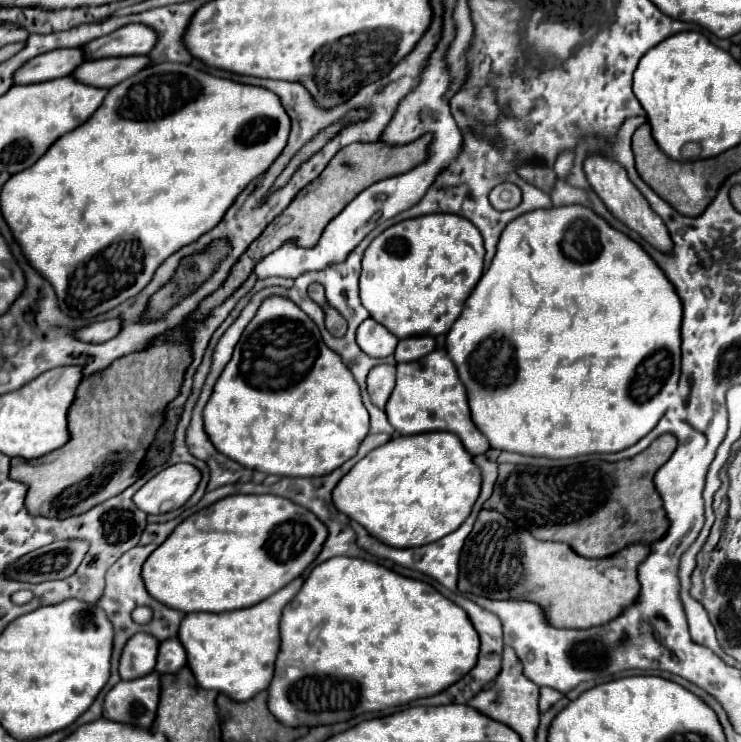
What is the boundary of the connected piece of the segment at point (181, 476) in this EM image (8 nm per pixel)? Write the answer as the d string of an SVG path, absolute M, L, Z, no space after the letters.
M192 464L168 466L134 494L134 504L146 514L160 514L160 504L164 500L174 500L176 506L186 504L186 500L196 492L198 482L200 472Z

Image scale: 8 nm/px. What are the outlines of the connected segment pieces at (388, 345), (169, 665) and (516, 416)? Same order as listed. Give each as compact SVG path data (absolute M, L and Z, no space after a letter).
M368 318L358 326L356 332L358 346L372 358L386 358L396 350L398 338L392 336L382 324Z
M174 636L172 640L164 640L160 644L156 672L160 672L160 674L174 674L182 666L186 666L186 652L184 652L184 646L180 644L178 636Z
M570 204L570 206L558 206L558 208L548 208L548 210L536 210L536 212L528 212L524 216L518 216L516 220L512 220L512 224L508 224L508 228L504 228L502 236L500 236L500 244L498 244L498 252L492 258L490 268L482 274L480 282L476 284L476 288L472 290L472 296L468 296L466 304L464 304L464 312L458 316L458 320L452 324L448 336L446 336L446 352L450 356L450 360L454 362L458 376L468 392L468 404L472 410L472 420L476 424L476 428L488 438L492 448L498 450L508 450L508 452L518 452L518 454L526 454L526 456L546 456L546 458L576 458L576 456L584 456L584 454L608 454L608 452L620 452L626 450L630 446L634 446L640 438L644 438L644 434L648 434L658 420L664 416L664 412L668 410L672 396L676 394L678 388L678 378L680 378L680 324L682 324L682 302L672 286L672 282L668 278L664 278L662 268L654 262L654 258L632 238L628 238L626 234L614 230L602 216L598 216L592 208L580 206L580 204Z

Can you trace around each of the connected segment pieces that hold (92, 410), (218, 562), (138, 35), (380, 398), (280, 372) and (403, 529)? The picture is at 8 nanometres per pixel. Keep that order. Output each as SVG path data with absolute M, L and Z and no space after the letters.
M172 328L156 338L148 348L132 352L114 360L108 368L86 376L78 386L76 400L68 412L68 426L70 426L70 440L58 448L36 460L26 458L12 458L10 478L28 484L26 508L30 514L40 516L74 516L82 514L96 504L120 494L128 486L132 486L140 478L140 468L146 458L146 450L152 444L156 430L164 422L164 410L170 400L180 394L184 372L192 362L192 346L186 328Z
M232 494L188 516L144 562L142 578L150 596L182 612L228 612L254 606L302 572L316 560L328 538L326 526L304 506L272 494Z
M126 24L116 32L96 38L82 46L88 60L110 56L140 56L148 54L158 42L158 32L144 24Z
M390 364L374 366L368 374L368 394L372 402L382 410L394 390L394 380L396 380L396 368Z
M288 298L264 300L254 320L236 344L232 360L220 374L212 398L204 408L206 432L224 456L246 468L278 476L324 476L350 460L366 438L370 420L362 404L360 388L346 364L320 336L318 326Z
M452 432L394 436L368 452L334 488L334 506L362 524L370 536L394 548L436 542L454 532L480 496L482 476Z

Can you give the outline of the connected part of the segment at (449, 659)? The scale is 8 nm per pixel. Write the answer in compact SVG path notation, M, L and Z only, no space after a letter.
M350 556L330 558L322 564L318 564L310 572L310 576L306 578L298 596L294 596L294 600L282 612L280 636L282 636L282 646L280 646L280 654L276 660L276 674L268 688L268 692L270 692L268 708L286 726L304 726L304 724L320 726L320 724L344 722L344 720L350 720L364 712L378 712L384 708L394 708L394 706L402 706L402 704L408 704L418 698L432 696L432 694L448 688L452 682L460 680L460 676L466 676L474 668L474 664L478 660L478 650L480 650L480 638L478 638L478 632L474 630L472 622L468 620L468 614L458 604L444 598L434 586L430 586L428 582L422 582L422 580L400 576L376 562L370 562L364 558L350 558Z

